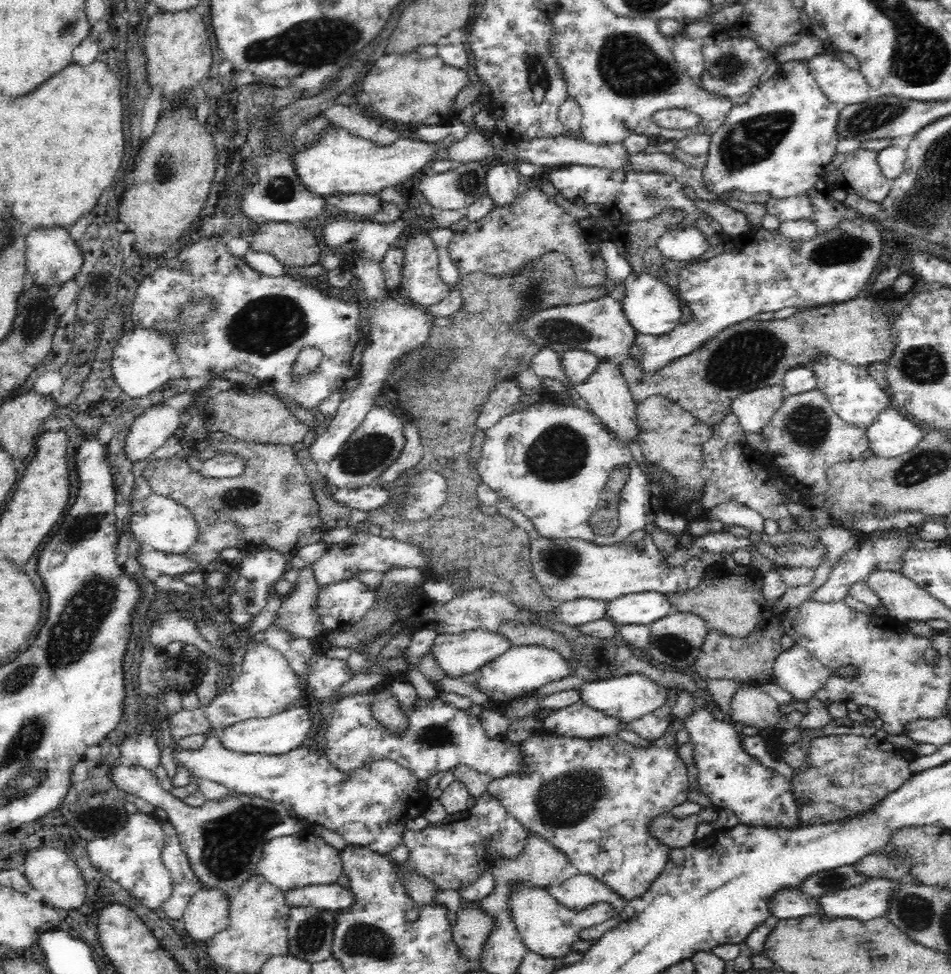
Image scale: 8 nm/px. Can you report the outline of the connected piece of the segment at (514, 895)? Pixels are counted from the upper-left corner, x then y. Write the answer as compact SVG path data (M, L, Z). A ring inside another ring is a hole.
M514 884L507 894L507 905L517 931L526 943L529 951L540 953L544 957L566 956L572 950L572 944L580 940L578 934L585 928L602 924L616 915L614 905L608 901L598 901L584 908L571 909L558 902L544 885Z

